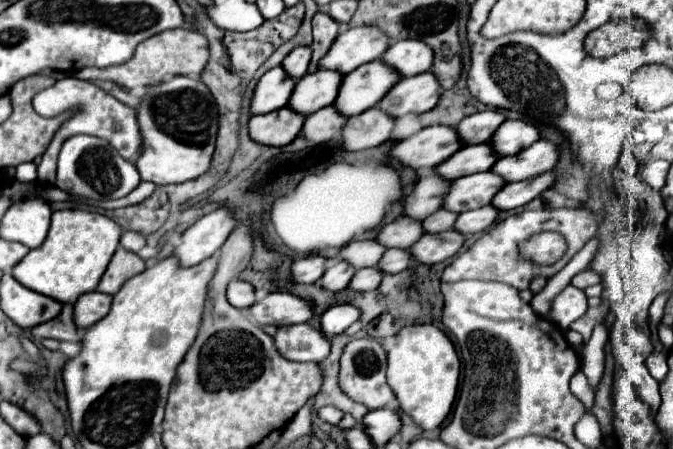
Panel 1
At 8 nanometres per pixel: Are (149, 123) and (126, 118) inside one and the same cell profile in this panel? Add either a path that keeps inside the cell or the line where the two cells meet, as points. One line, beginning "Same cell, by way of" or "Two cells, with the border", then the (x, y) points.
Two cells, with the border (132, 160), (141, 149), (141, 136), (136, 118), (136, 110)

